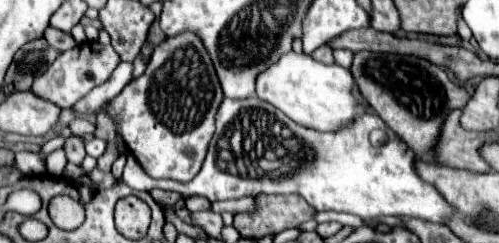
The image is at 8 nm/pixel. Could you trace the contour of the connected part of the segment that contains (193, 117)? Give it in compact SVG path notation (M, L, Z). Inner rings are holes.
M184 31L178 33L178 37L164 39L154 49L146 71L132 83L128 83L122 89L122 93L106 105L106 109L116 121L118 133L126 141L126 147L150 177L190 181L200 171L202 161L206 157L208 143L214 135L214 115L222 99L224 99L222 87L210 61L210 55L204 49L204 43L200 41L200 37L196 37L196 33Z

